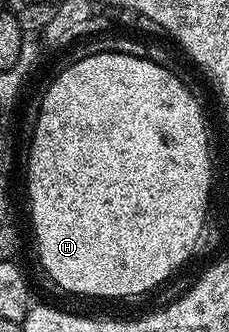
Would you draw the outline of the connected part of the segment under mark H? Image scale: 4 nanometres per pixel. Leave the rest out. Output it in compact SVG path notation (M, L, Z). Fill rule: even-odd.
M99 51L93 55L87 55L81 59L71 60L52 79L52 84L44 91L44 96L40 99L40 111L35 112L36 124L32 130L32 138L27 144L28 147L28 203L32 206L32 231L36 234L36 251L40 254L40 263L44 266L44 271L61 287L64 291L73 291L76 295L97 295L100 299L124 299L127 295L144 295L147 291L155 289L159 283L164 283L180 266L187 264L188 247L192 247L192 239L196 239L196 231L206 231L206 221L208 215L208 194L212 191L212 151L208 148L208 127L204 124L204 111L200 108L200 103L196 100L193 88L182 80L170 69L158 65L149 59L127 55L121 51Z

